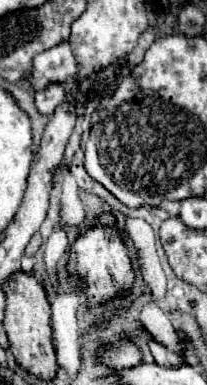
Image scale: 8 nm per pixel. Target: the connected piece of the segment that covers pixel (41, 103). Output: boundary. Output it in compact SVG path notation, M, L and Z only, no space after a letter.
M53 82L45 90L39 90L35 94L35 106L41 114L49 116L65 100L65 94L67 94L67 84L65 82Z

